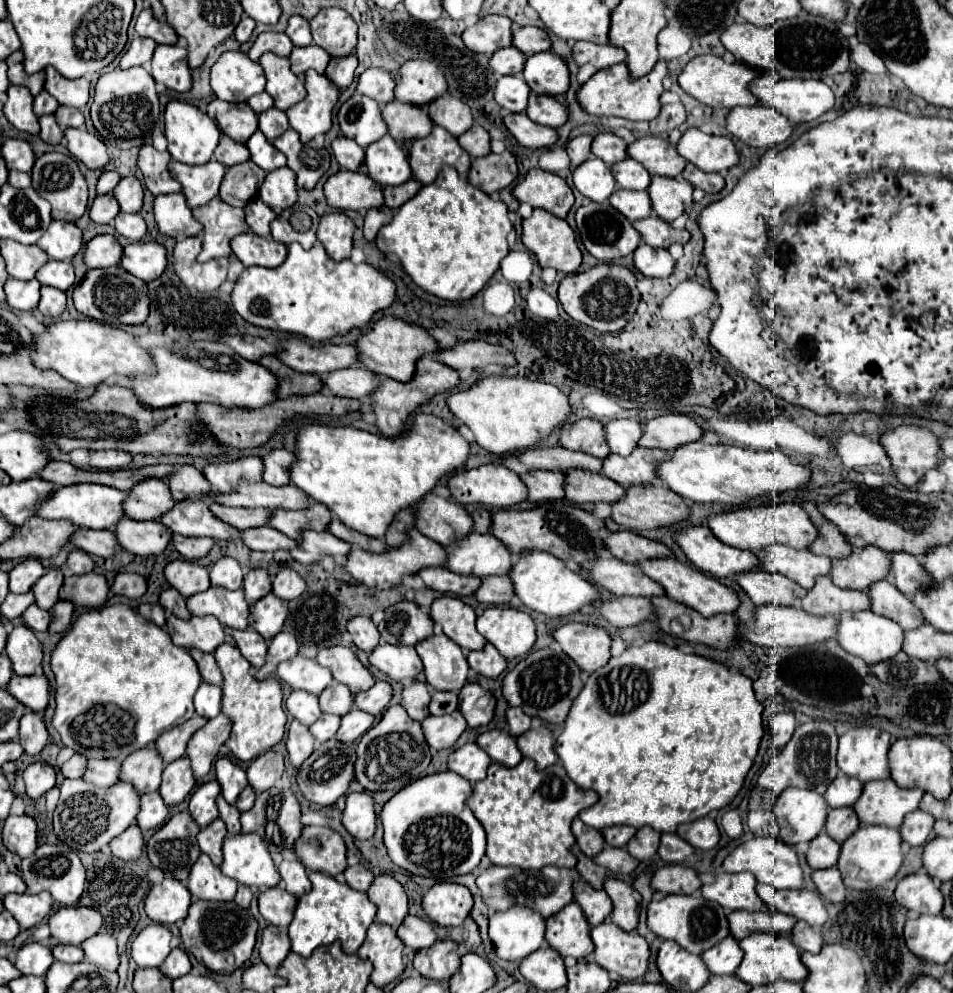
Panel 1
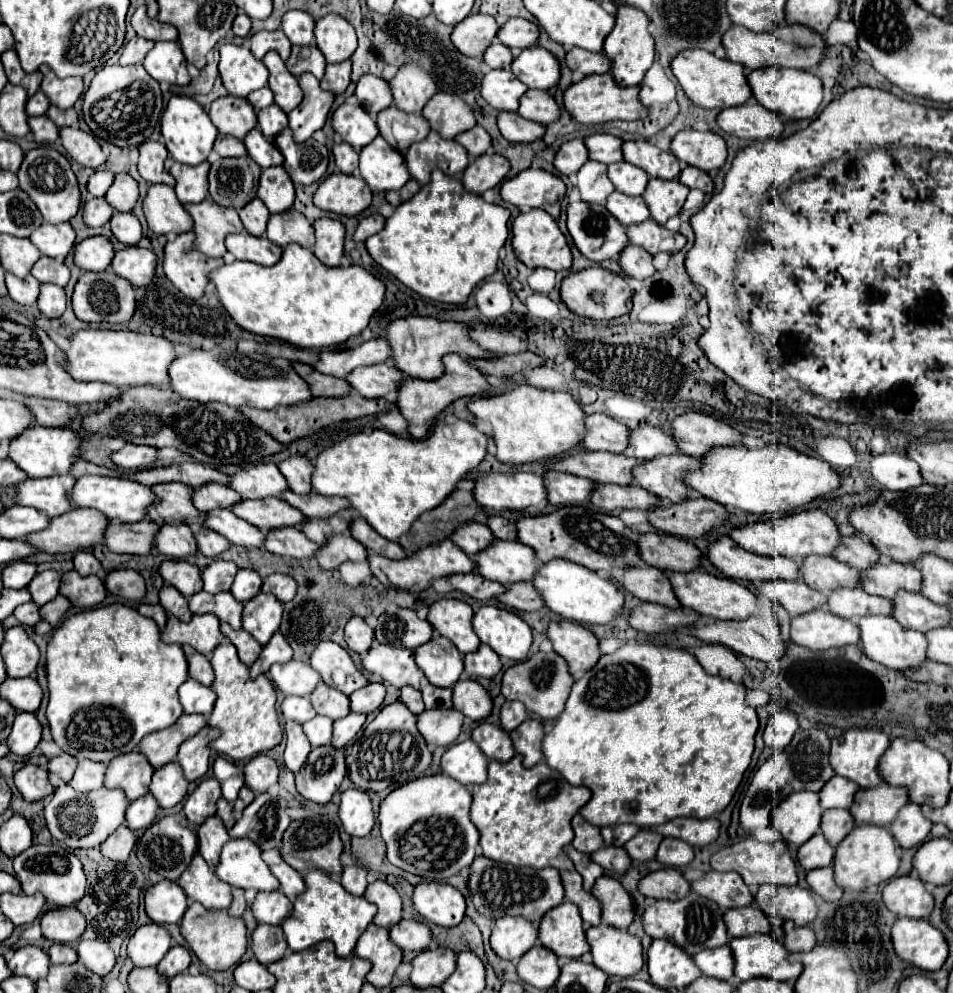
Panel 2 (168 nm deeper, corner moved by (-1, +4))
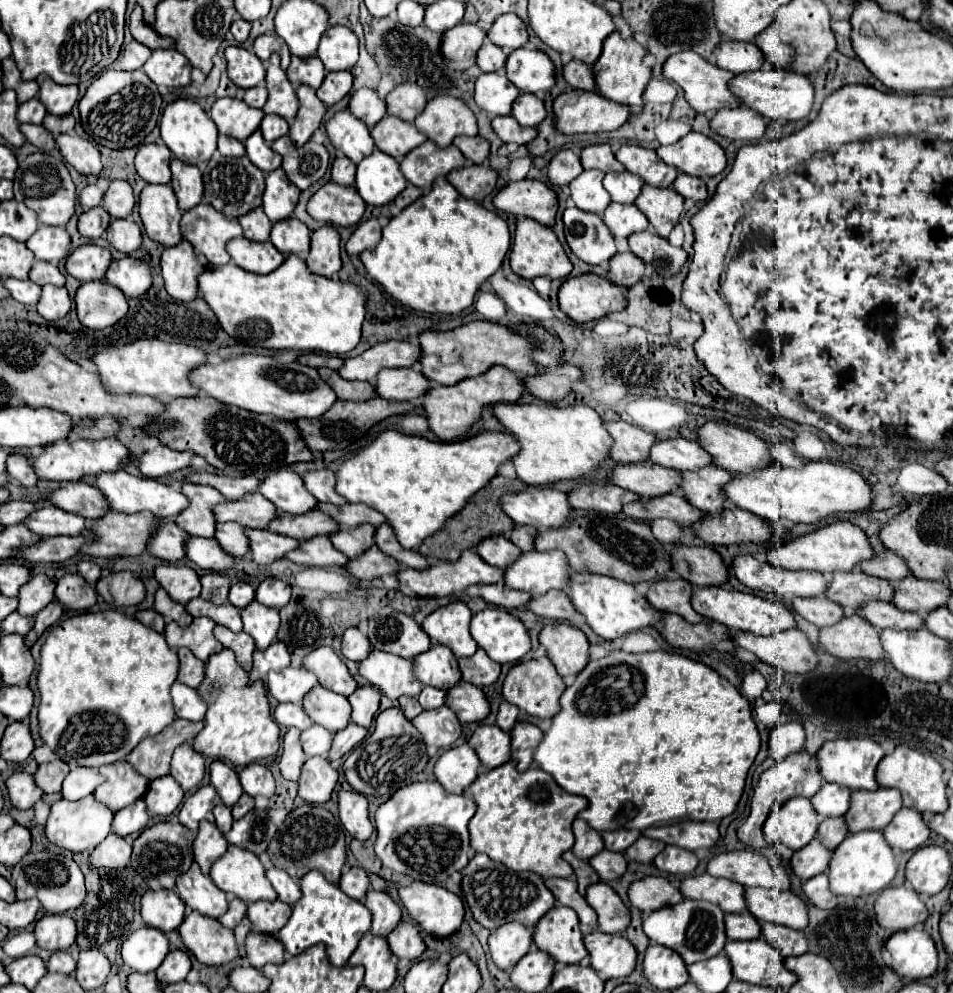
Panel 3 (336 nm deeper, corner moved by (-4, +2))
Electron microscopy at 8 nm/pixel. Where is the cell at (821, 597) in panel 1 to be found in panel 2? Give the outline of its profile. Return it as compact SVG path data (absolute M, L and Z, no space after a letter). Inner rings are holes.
M850 587L832 589L826 601L830 613L850 619L850 621L856 621L862 615L890 615L892 611L890 603L892 603L890 599L868 595L866 591L858 587L856 589L850 589Z

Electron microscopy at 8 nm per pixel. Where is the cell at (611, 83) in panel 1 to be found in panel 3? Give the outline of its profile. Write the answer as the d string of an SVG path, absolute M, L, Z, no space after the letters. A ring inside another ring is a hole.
M569 91L553 101L555 129L563 135L615 131L629 119L629 109L617 105L597 91Z

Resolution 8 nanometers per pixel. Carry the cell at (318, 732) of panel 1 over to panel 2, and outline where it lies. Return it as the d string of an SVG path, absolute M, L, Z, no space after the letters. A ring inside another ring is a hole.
M316 715L312 721L308 721L304 725L304 733L308 735L312 747L320 747L320 745L328 745L332 739L332 719L326 719L322 715Z

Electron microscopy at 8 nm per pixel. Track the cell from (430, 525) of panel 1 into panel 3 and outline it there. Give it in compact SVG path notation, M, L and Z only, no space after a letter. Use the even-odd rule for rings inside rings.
M489 537L489 541L481 541L475 549L489 565L499 569L507 569L523 553L507 537Z

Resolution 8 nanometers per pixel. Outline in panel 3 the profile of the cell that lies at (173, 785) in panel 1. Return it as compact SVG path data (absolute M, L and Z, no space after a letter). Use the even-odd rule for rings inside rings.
M171 775L151 781L147 793L143 795L147 811L151 815L161 815L161 817L171 815L181 805L181 799L183 799L183 791L179 789L177 781Z

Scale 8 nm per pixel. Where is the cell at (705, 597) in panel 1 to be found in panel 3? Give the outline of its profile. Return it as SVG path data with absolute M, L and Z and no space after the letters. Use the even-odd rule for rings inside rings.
M695 587L691 605L705 619L717 621L733 631L749 631L755 635L775 635L775 633L783 633L787 629L797 627L793 613L783 603L769 601L769 599L763 599L763 597L751 595L751 593L729 591L723 587Z

